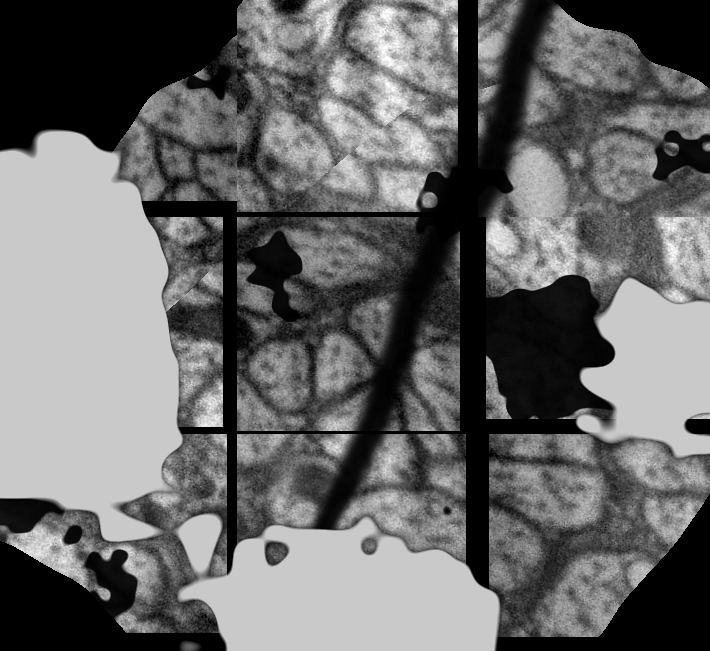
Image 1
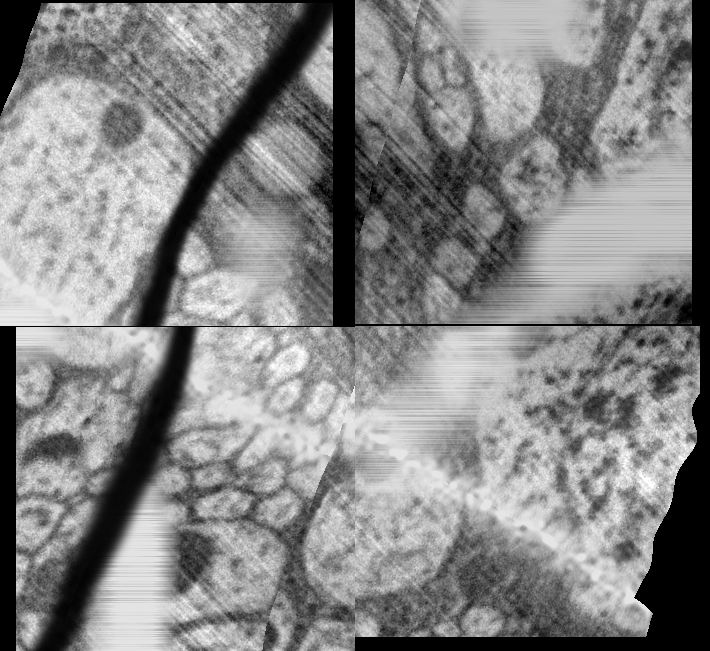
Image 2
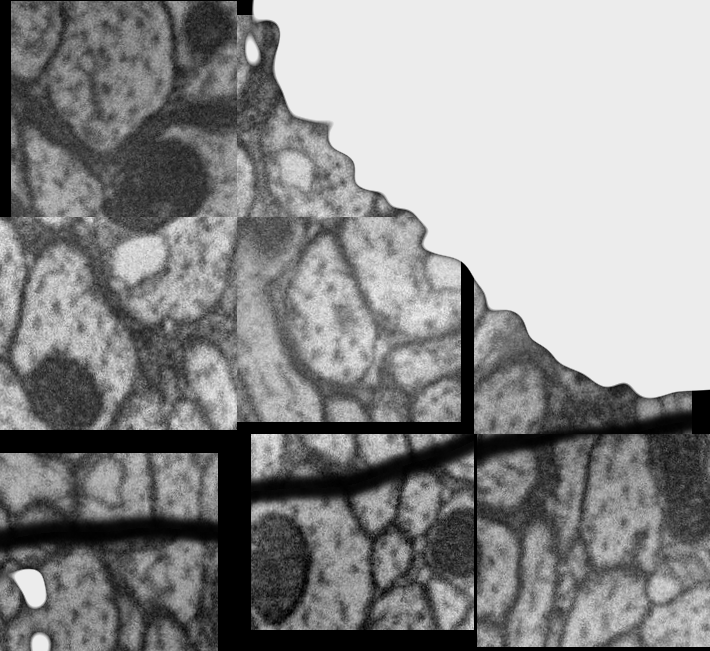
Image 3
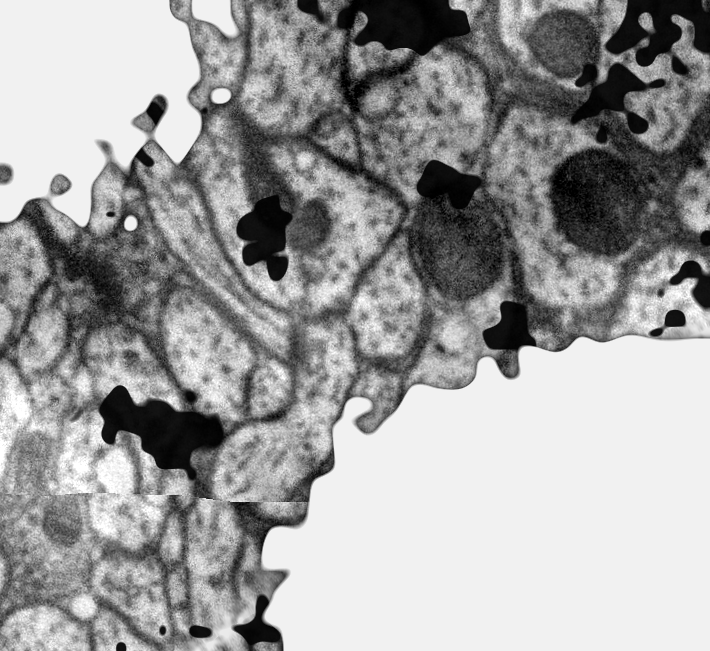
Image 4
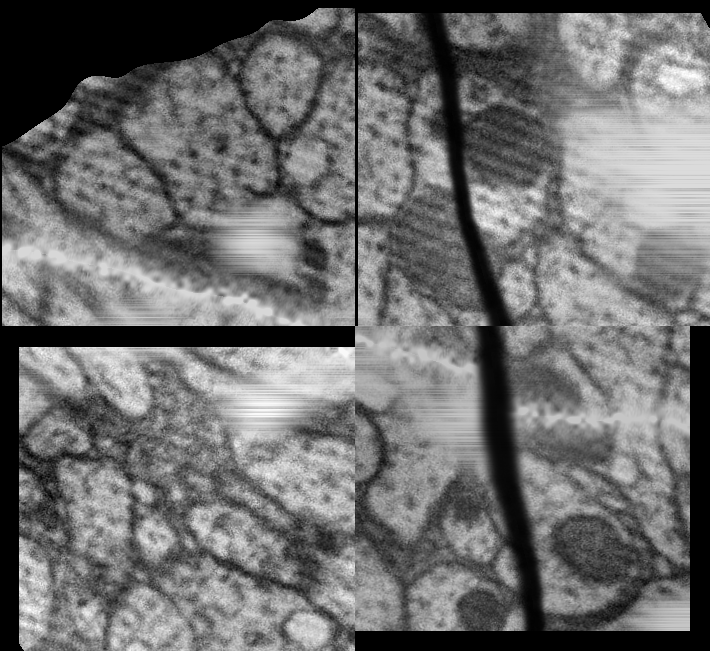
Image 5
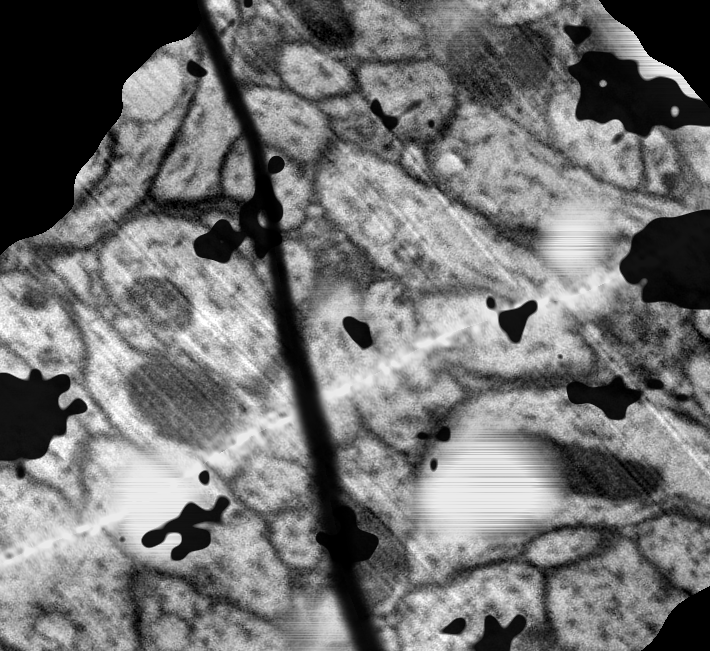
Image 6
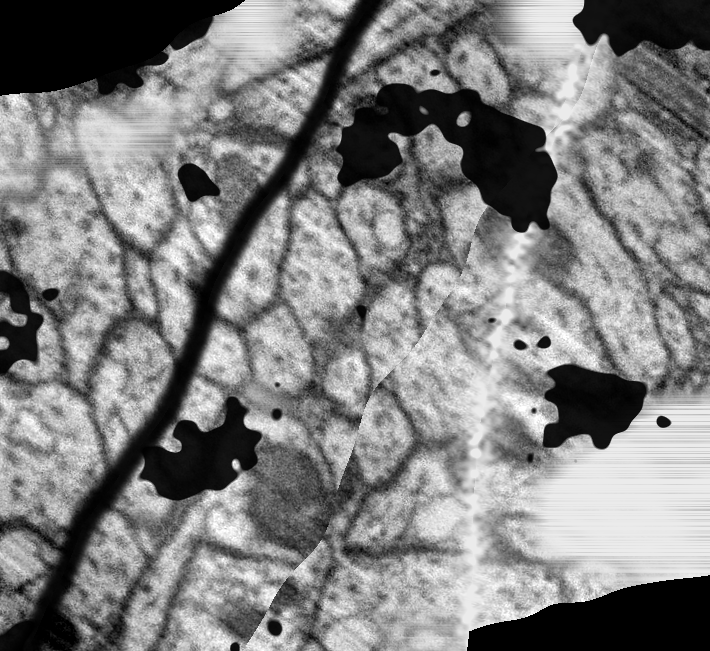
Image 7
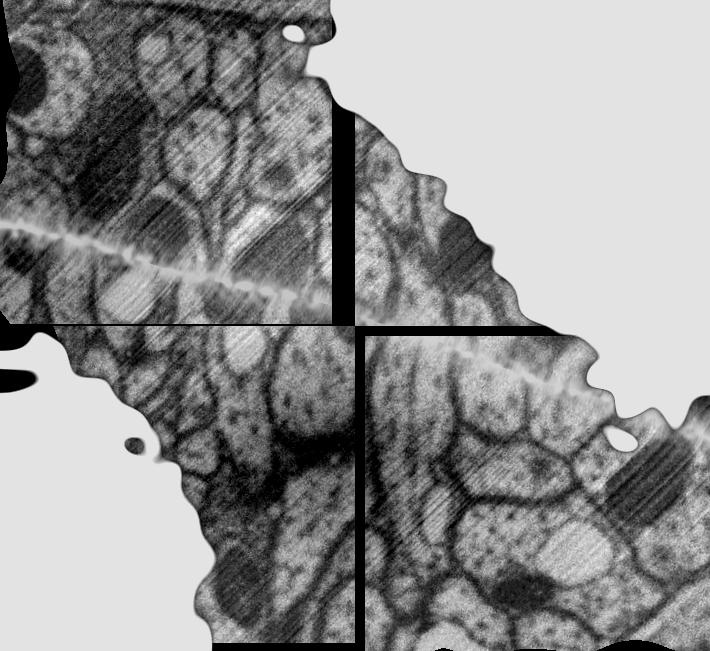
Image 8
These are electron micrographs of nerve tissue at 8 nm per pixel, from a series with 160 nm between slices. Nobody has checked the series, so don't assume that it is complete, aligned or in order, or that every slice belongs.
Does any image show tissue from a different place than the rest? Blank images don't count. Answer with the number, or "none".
2

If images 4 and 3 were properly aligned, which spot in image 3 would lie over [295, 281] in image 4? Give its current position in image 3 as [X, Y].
[431, 288]

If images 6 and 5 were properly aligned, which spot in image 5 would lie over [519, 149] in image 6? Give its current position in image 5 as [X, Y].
[224, 624]

